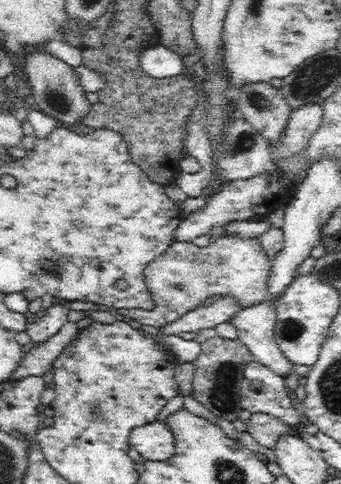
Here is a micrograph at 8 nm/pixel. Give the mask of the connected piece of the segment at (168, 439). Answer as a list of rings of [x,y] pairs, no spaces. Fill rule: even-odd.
[[[155,420],[135,427],[130,434],[132,445],[145,461],[162,461],[175,455],[175,438],[165,421]]]

